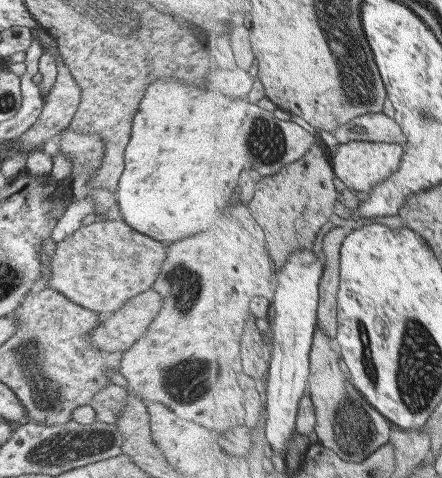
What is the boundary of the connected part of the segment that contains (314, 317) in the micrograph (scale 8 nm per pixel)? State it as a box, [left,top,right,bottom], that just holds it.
[266,250,326,457]

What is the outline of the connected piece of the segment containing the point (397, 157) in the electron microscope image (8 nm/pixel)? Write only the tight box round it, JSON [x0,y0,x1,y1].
[333,141,405,193]

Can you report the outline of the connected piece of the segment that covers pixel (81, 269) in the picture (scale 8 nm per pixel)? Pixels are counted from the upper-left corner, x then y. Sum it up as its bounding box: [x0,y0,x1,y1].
[49,220,166,312]

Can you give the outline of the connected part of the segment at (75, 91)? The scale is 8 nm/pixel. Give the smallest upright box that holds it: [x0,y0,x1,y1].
[14,29,82,156]

